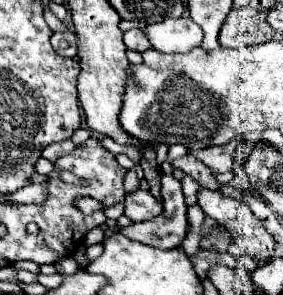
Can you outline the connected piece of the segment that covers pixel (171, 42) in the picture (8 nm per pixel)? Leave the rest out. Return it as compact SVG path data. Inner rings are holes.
M189 16L165 18L165 22L147 26L145 34L151 46L161 52L185 52L203 40L203 30Z

